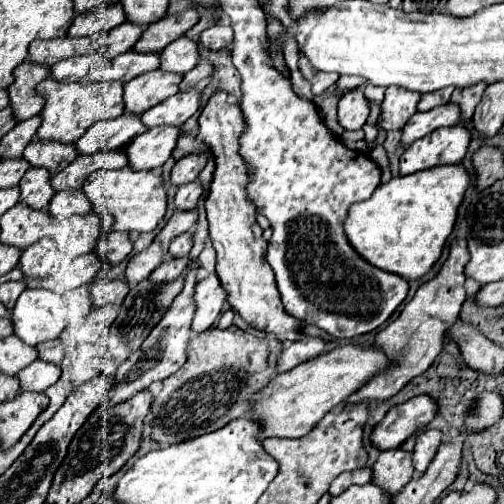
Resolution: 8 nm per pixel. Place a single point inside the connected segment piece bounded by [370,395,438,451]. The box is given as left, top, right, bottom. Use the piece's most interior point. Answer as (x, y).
(411, 416)

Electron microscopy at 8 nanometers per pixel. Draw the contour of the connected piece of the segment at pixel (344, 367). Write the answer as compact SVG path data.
M344 345L312 361L306 361L286 373L276 375L266 385L266 389L254 395L252 405L250 405L250 417L258 419L258 425L262 425L258 439L266 439L266 437L292 437L294 439L294 437L306 435L330 409L334 409L336 405L342 405L350 393L354 393L360 385L364 385L370 377L374 377L374 373L384 371L388 365L390 361L384 357L384 353L378 353L378 349L370 349L368 345Z

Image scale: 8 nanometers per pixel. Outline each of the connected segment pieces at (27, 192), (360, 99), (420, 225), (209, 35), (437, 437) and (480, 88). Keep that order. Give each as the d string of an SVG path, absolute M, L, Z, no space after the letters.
M30 167L20 181L20 189L20 201L32 209L46 209L56 193L50 185L50 173L44 167Z
M360 87L346 93L338 103L338 123L346 131L360 129L366 123L368 113L370 113L368 99L364 97L364 91Z
M440 165L436 169L426 169L422 173L394 177L388 183L382 183L370 199L354 203L348 209L348 215L344 221L344 233L350 241L350 245L354 247L354 251L366 263L370 263L382 271L400 275L406 281L420 279L438 261L438 257L444 249L444 243L446 243L448 235L452 233L458 205L462 203L462 197L468 189L468 183L470 183L470 177L462 165Z
M218 23L200 35L200 43L210 51L228 49L228 45L232 43L232 29L228 25Z
M422 431L418 437L416 437L416 445L414 445L414 453L412 453L412 465L414 465L414 471L416 473L422 473L432 457L436 455L438 447L440 447L440 441L442 441L442 433L440 431Z
M472 85L466 89L456 89L450 97L450 103L456 103L460 107L460 123L472 119L472 113L484 93L486 85Z

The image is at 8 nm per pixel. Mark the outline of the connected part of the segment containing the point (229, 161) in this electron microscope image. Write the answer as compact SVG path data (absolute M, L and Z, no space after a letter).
M216 91L202 109L198 123L198 139L206 141L216 157L216 171L210 185L210 195L206 199L206 213L210 239L218 259L216 275L222 283L222 289L226 291L226 301L230 303L232 311L236 311L250 327L272 333L278 341L296 341L298 333L302 331L302 323L296 317L290 317L280 301L274 271L264 259L268 243L264 241L262 229L256 223L256 207L250 197L246 197L246 163L238 153L242 111L234 99L228 101L224 91Z

